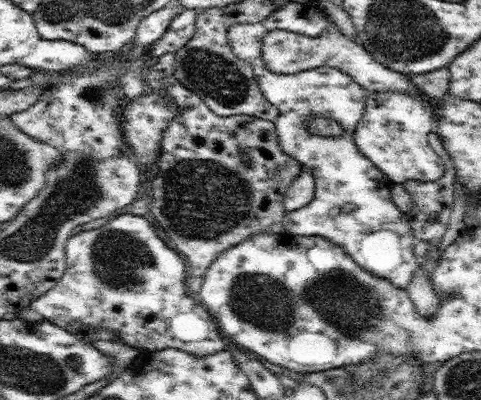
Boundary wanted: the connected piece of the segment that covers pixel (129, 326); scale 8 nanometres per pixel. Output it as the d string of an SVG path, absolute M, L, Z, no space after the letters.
M121 211L119 214L122 216L109 220L101 228L86 232L79 230L68 239L65 273L45 295L34 298L28 309L33 308L47 321L92 345L96 340L110 340L139 351L176 348L198 357L224 351L226 346L216 328L217 322L197 298L186 294L185 260L161 233L156 236L159 229L154 222L130 212Z

